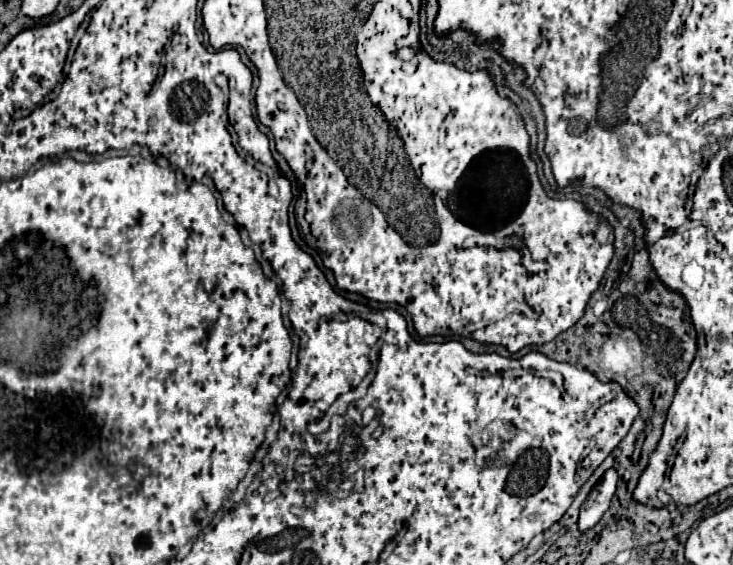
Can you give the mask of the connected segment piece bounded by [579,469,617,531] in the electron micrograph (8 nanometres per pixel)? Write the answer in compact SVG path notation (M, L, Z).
M609 469L603 475L603 479L591 489L591 493L587 495L587 499L581 505L581 515L579 515L579 529L581 531L591 529L603 517L603 513L609 509L615 487L617 487L617 471Z

